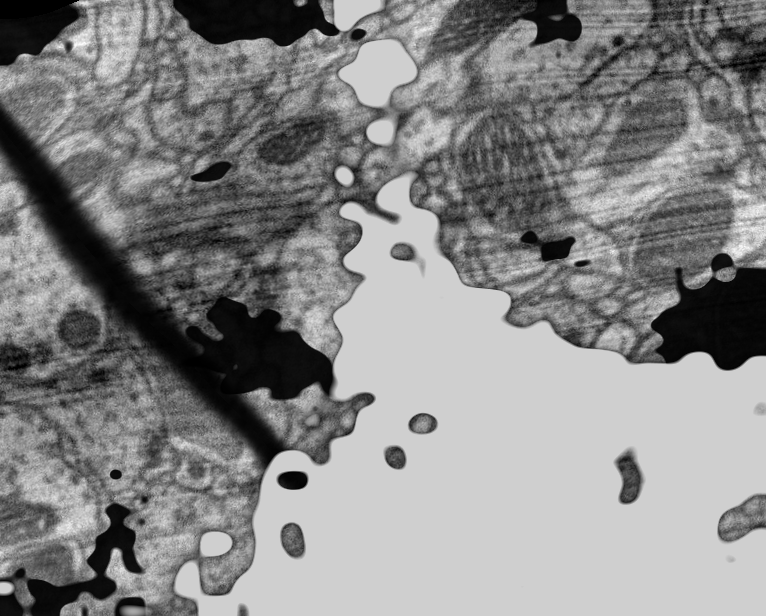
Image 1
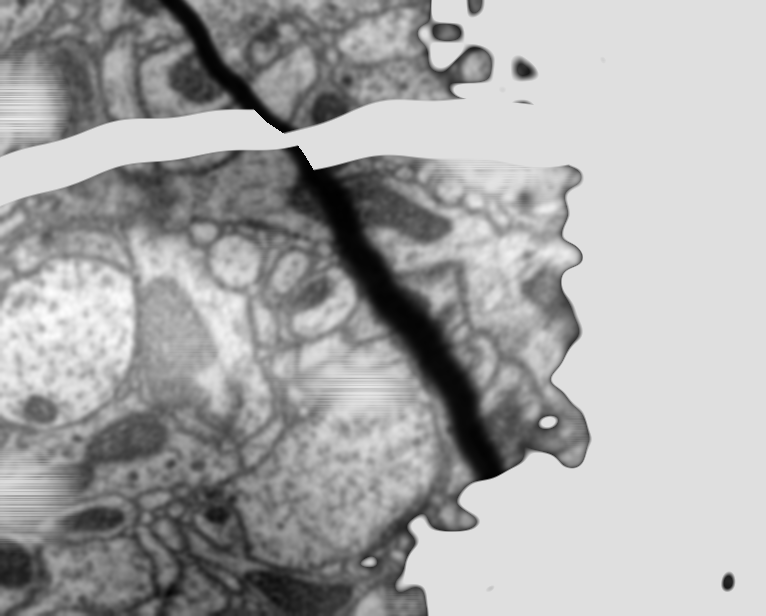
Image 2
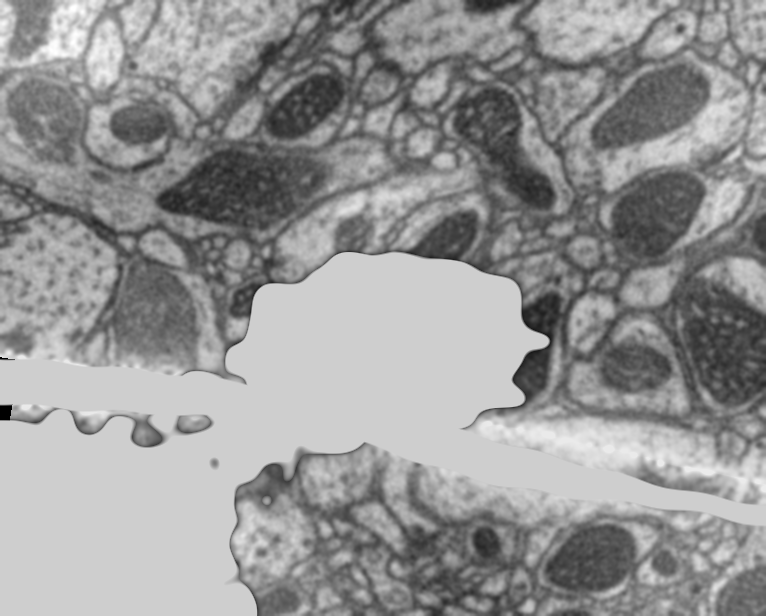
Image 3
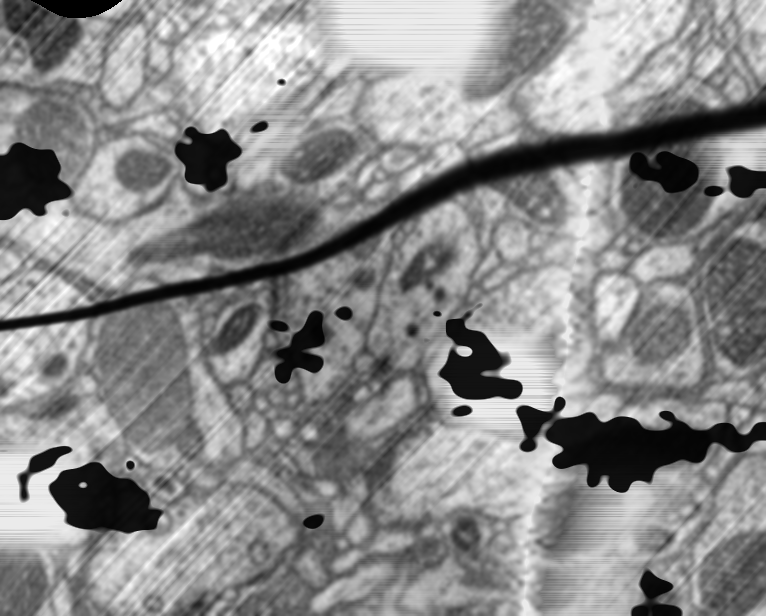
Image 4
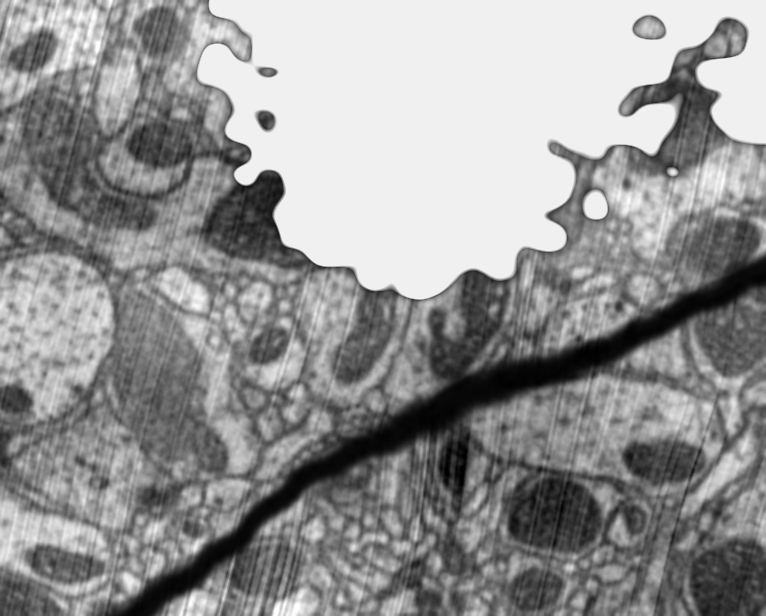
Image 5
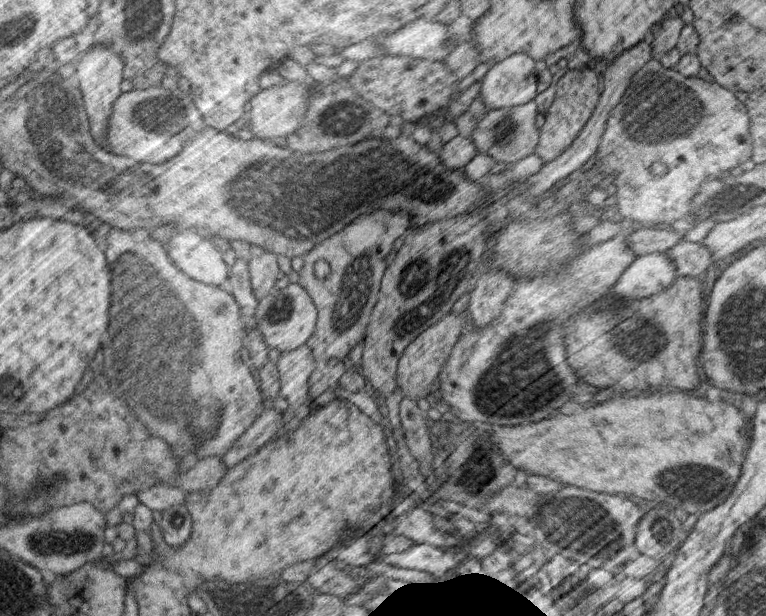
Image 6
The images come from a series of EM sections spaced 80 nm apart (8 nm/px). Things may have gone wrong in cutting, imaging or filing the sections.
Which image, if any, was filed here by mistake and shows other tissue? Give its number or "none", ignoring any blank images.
none

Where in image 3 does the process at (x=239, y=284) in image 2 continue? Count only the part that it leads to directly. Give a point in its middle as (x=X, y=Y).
(x=157, y=245)

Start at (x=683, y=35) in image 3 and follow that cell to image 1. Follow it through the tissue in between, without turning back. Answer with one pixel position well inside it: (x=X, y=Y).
(x=637, y=64)

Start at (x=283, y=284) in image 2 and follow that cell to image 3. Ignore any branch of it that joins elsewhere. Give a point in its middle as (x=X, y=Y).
(x=238, y=254)

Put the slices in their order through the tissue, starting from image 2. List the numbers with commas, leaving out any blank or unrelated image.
2, 6, 5, 3, 4, 1

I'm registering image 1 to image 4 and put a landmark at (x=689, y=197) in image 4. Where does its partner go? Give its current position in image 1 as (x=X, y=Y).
(x=709, y=238)

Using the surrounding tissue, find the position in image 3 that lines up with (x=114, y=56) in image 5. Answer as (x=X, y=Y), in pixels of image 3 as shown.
(x=97, y=47)

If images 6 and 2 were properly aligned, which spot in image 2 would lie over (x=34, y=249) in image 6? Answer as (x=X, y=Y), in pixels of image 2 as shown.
(x=57, y=288)

